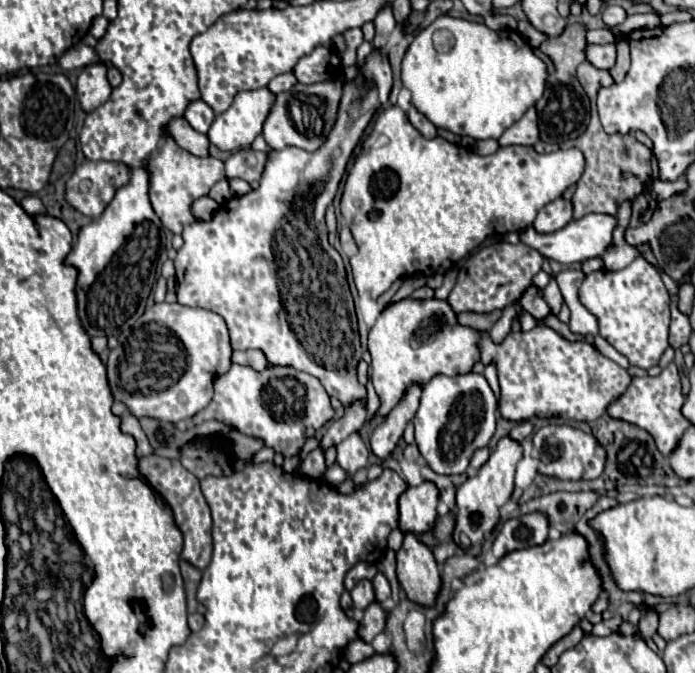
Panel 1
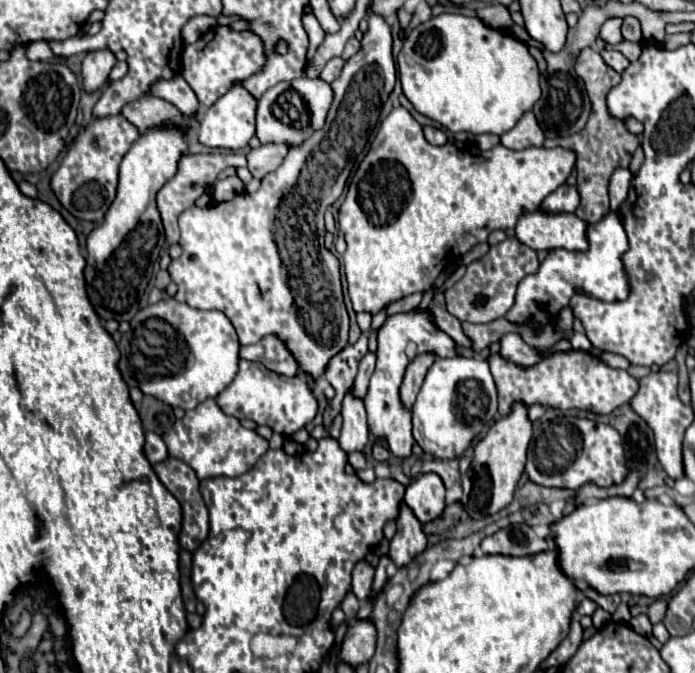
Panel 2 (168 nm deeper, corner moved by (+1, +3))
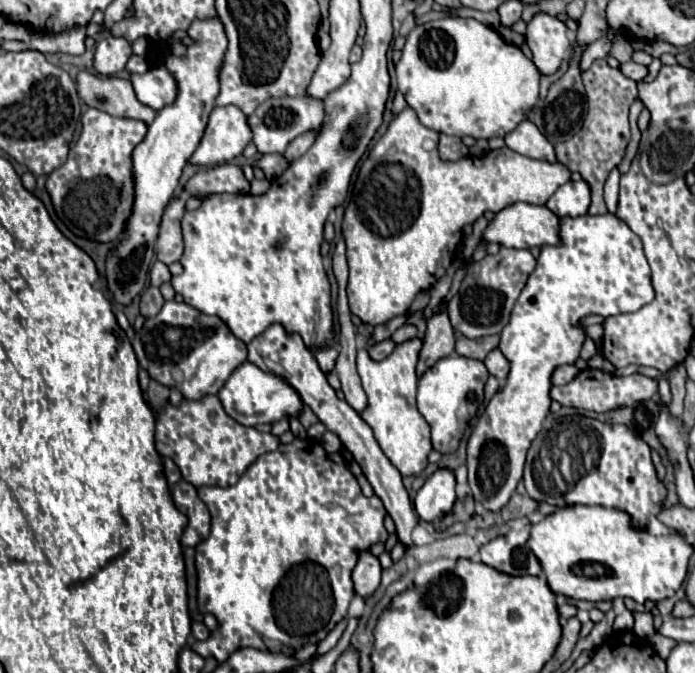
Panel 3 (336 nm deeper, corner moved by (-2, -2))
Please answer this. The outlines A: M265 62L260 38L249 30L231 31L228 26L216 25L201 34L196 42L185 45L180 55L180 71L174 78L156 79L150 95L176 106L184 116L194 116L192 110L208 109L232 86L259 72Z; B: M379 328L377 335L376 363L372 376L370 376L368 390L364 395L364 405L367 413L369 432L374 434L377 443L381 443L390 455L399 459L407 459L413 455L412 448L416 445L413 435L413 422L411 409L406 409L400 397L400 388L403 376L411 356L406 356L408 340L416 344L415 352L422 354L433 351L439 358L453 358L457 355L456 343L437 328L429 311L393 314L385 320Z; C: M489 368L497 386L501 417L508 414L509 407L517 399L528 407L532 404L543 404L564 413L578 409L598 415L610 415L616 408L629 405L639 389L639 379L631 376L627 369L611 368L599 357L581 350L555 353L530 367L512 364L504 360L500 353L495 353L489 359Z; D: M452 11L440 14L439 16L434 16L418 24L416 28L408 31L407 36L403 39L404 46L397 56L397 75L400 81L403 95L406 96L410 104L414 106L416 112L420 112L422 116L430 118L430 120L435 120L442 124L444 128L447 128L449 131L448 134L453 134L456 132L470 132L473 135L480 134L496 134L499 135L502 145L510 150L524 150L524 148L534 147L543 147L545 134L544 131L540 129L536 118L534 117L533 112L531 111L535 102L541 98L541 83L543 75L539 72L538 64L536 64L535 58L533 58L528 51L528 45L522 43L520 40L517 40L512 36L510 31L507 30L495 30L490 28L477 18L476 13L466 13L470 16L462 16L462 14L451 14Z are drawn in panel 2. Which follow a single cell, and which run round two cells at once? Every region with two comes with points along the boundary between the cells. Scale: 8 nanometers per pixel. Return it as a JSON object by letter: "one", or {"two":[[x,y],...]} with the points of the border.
{"A":{"two":[[179,73],[195,93],[202,109]]},"B":"one","C":"one","D":{"two":[[530,111],[526,111],[512,127],[499,135]]}}

